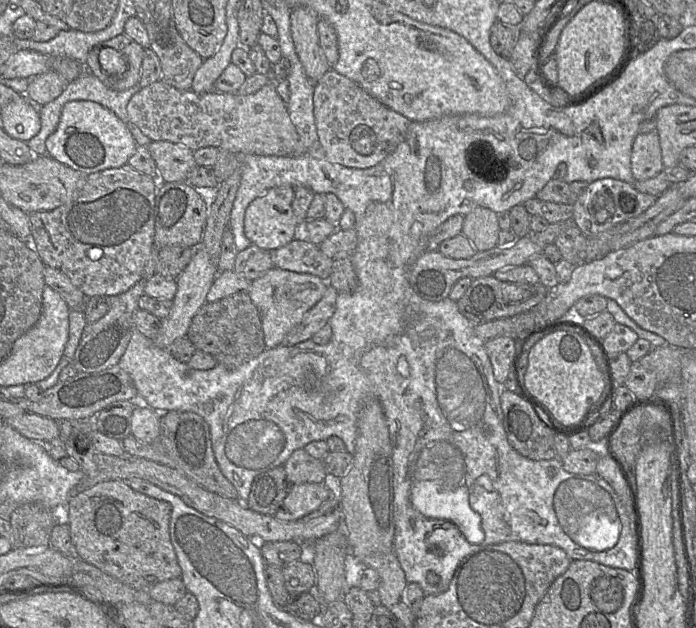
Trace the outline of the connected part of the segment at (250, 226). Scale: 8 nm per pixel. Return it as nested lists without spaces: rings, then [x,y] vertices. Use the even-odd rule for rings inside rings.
[[[291,186],[275,187],[249,204],[244,215],[244,234],[253,245],[272,251],[294,239],[299,226],[292,209],[294,196],[295,188]]]

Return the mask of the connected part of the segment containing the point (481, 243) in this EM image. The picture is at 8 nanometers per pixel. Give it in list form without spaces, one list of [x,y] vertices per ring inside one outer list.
[[[476,207],[465,215],[462,233],[470,240],[476,251],[494,248],[498,243],[498,214],[485,207]]]

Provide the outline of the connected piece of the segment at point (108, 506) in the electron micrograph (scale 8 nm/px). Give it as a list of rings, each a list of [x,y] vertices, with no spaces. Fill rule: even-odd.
[[[109,480],[78,493],[66,505],[66,521],[78,557],[105,574],[139,591],[148,591],[153,585],[180,578],[182,571],[169,535],[171,505],[130,488],[122,480]]]

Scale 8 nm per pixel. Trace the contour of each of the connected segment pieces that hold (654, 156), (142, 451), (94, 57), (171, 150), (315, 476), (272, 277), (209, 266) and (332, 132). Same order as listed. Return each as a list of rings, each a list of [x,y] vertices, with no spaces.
[[[657,131],[638,134],[633,142],[631,171],[636,181],[651,179],[664,170]]]
[[[161,412],[160,430],[151,443],[143,443],[131,434],[121,440],[125,455],[143,458],[179,470],[204,489],[228,499],[237,499],[237,491],[222,474],[212,450],[210,428],[204,418],[194,412]]]
[[[122,33],[89,51],[86,70],[112,90],[127,90],[139,82],[144,50]]]
[[[152,141],[147,148],[156,163],[159,182],[187,182],[190,172],[197,166],[194,151],[170,141]]]
[[[304,448],[295,450],[283,466],[293,485],[329,480],[322,460],[312,457]]]
[[[276,267],[271,268],[252,281],[248,295],[259,311],[266,348],[274,348],[281,345],[286,334],[299,324],[305,313],[321,300],[328,285],[327,281],[312,274],[297,273]]]
[[[201,245],[196,247],[190,262],[175,280],[177,291],[172,299],[172,307],[168,316],[161,320],[158,334],[152,340],[155,346],[168,349],[176,339],[186,336],[192,318],[206,302],[207,293],[218,272],[217,264],[213,261],[205,248]]]
[[[330,68],[314,83],[314,117],[325,159],[350,168],[375,166],[405,139],[411,121]]]

